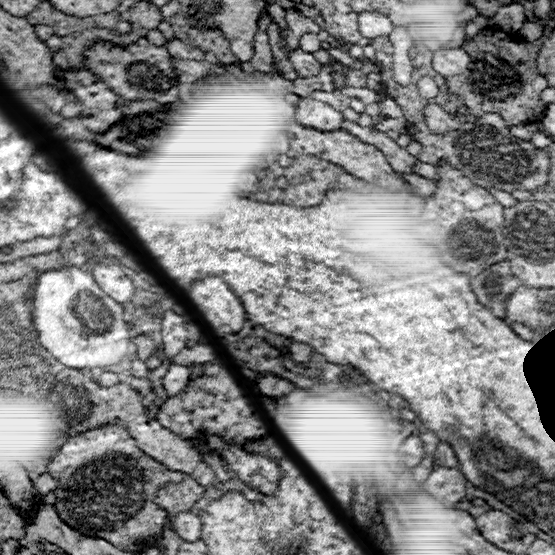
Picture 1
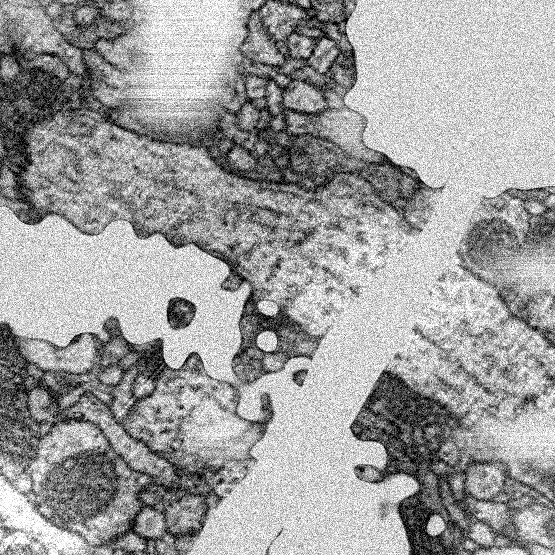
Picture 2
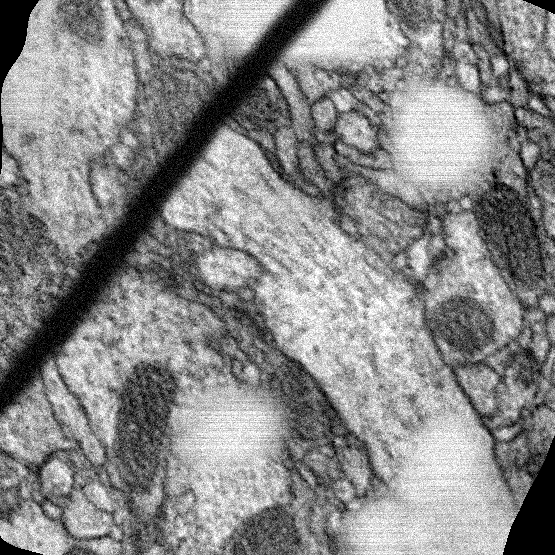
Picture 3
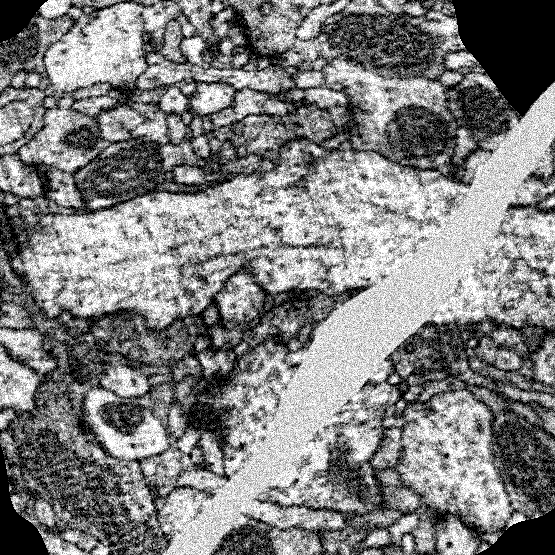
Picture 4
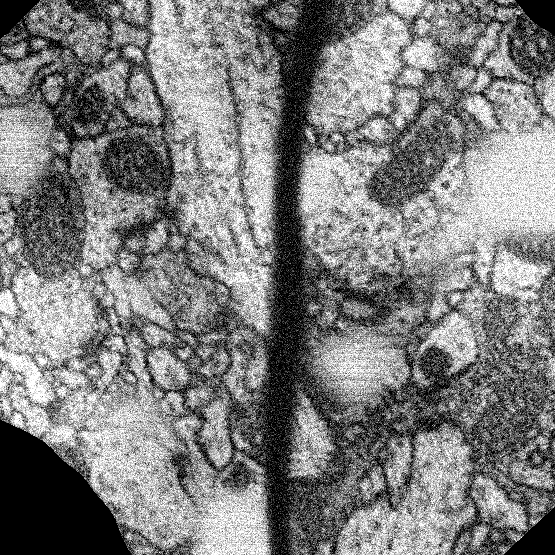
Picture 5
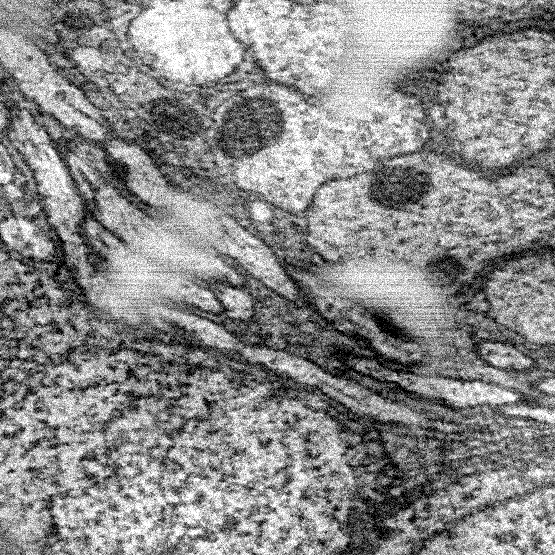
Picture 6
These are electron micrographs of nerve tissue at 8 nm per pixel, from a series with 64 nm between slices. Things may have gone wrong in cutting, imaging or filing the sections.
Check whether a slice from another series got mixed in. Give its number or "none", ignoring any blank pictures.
6

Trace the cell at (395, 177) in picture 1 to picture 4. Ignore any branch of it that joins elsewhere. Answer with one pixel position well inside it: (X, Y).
(247, 102)

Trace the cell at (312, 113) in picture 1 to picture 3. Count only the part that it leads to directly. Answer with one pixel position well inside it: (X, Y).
(353, 130)

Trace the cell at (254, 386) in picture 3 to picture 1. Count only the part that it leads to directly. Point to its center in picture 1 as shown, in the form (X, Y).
(272, 387)

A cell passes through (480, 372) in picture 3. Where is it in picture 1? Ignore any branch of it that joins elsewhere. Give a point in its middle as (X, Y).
(538, 308)

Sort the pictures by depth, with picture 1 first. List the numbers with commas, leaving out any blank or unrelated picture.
1, 2, 4, 5, 3

